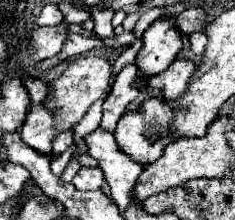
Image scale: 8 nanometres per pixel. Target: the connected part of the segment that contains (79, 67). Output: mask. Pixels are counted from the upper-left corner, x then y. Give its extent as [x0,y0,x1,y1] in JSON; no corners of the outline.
[45,57,113,131]

